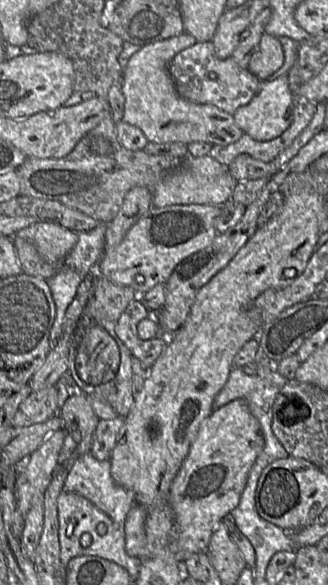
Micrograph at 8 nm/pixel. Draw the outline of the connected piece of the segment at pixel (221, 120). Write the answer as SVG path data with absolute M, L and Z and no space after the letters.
M188 34L172 37L163 41L143 46L128 61L123 70L122 89L125 96L125 107L122 121L140 128L149 142L184 143L206 142L213 146L227 146L238 141L244 132L236 125L234 115L229 114L211 104L198 104L182 98L175 87L169 72L173 58L181 51L195 45L196 39Z

